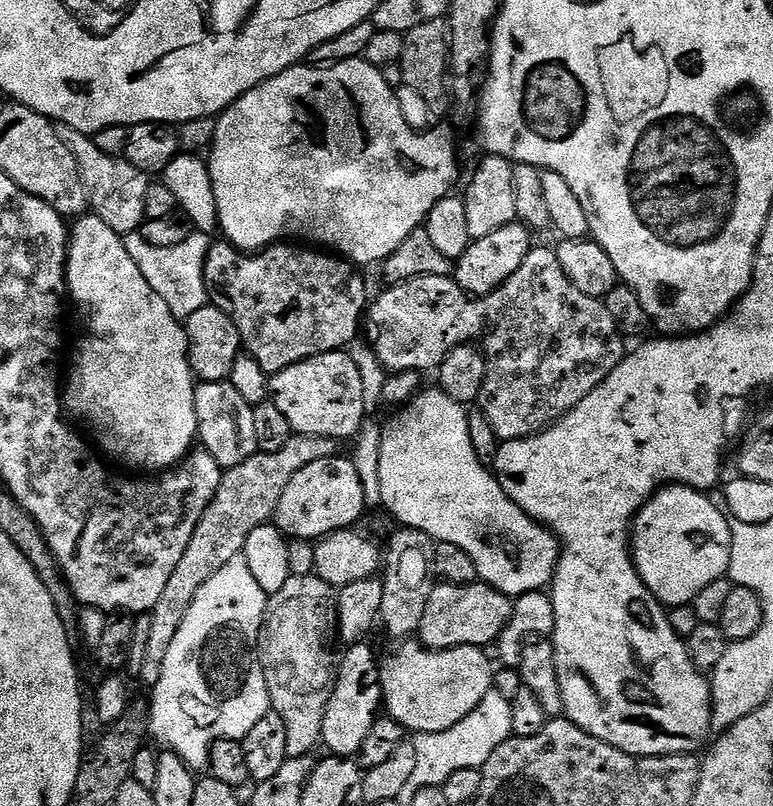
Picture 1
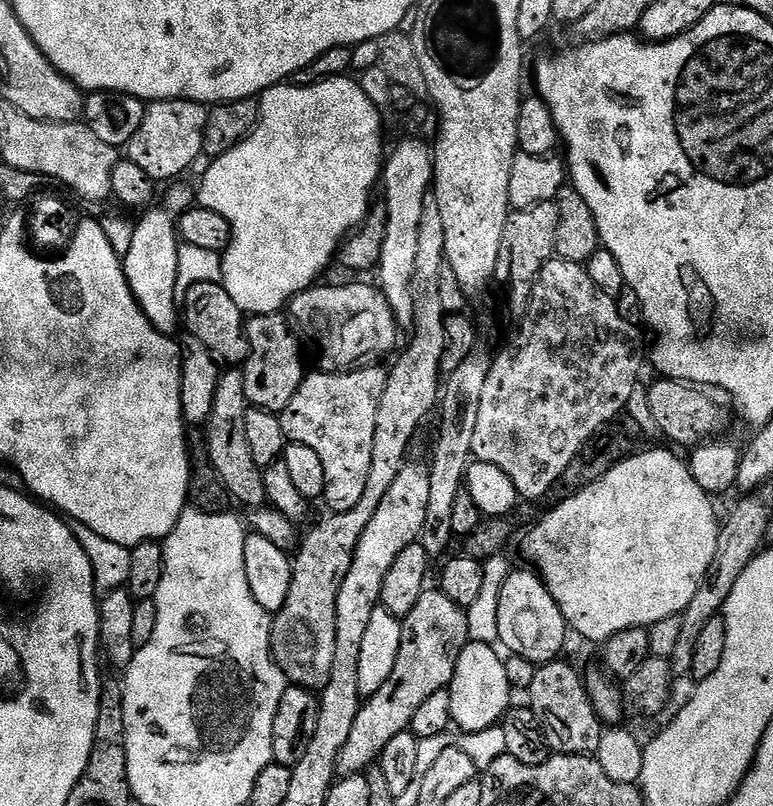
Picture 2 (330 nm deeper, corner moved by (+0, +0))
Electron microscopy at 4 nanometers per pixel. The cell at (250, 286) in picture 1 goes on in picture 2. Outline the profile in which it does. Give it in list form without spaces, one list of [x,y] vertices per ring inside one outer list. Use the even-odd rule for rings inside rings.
[[[280,314],[248,316],[246,331],[248,333],[248,358],[242,365],[244,397],[251,407],[277,414],[284,412],[286,406],[290,406],[290,398],[298,394],[298,386],[304,381],[306,375],[304,356],[300,353],[301,337],[299,335],[296,337],[292,333],[293,325]]]

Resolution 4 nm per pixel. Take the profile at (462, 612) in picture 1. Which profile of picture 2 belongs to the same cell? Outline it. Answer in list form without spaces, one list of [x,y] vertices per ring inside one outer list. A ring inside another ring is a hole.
[[[426,590],[422,598],[418,598],[414,610],[402,618],[402,646],[398,646],[398,662],[394,662],[390,678],[386,678],[378,694],[361,703],[358,718],[354,718],[350,738],[346,746],[342,746],[342,754],[338,754],[337,777],[367,773],[379,761],[389,742],[411,725],[418,706],[422,706],[430,694],[451,685],[458,658],[470,642],[467,618],[467,611],[450,602],[444,592]]]

